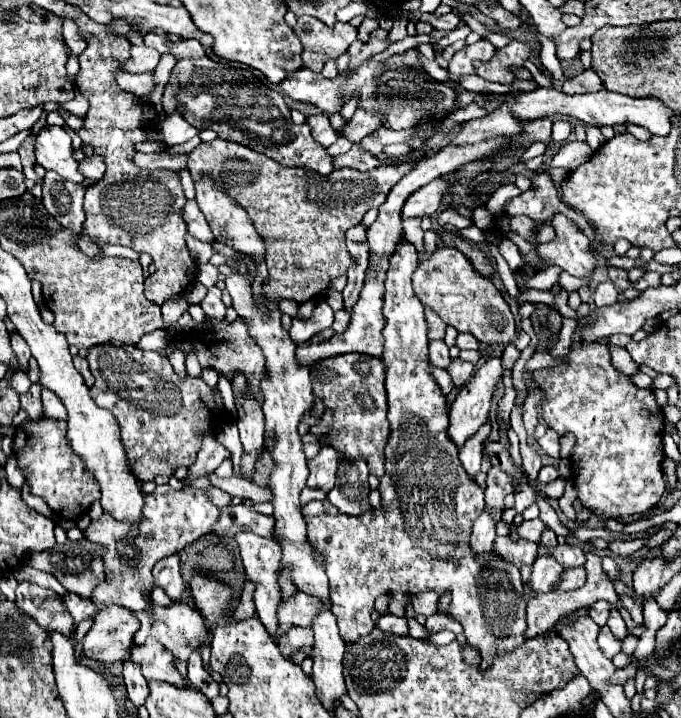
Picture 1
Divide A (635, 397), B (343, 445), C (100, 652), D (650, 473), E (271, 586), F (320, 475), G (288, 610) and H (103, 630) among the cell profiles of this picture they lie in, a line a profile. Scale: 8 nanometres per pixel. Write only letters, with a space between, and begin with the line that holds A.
A D
B
C H
E
F
G

